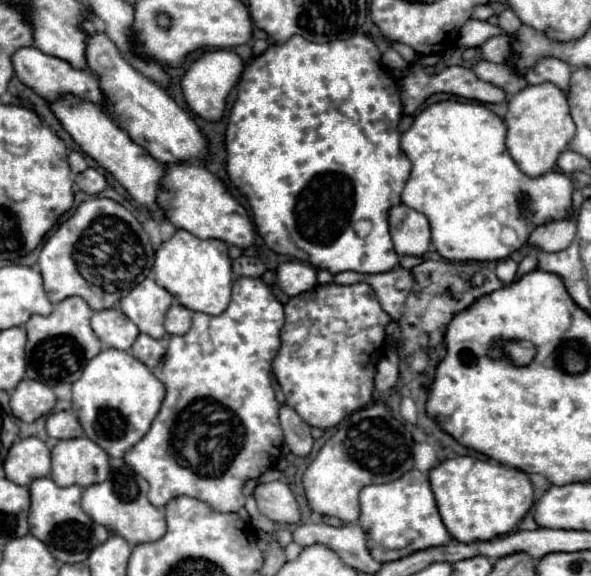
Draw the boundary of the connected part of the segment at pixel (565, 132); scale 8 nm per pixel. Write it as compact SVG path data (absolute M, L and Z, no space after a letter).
M551 84L527 86L509 98L507 122L507 150L517 162L519 170L529 178L539 178L555 170L557 158L567 150L571 138L575 136L575 122L569 114L567 96Z

